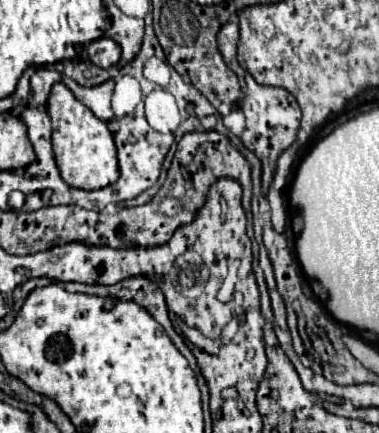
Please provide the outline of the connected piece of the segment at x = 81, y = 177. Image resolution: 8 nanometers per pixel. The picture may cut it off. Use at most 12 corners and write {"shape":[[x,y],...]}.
{"shape":[[64,84],[48,98],[62,180],[120,178],[114,136]]}

